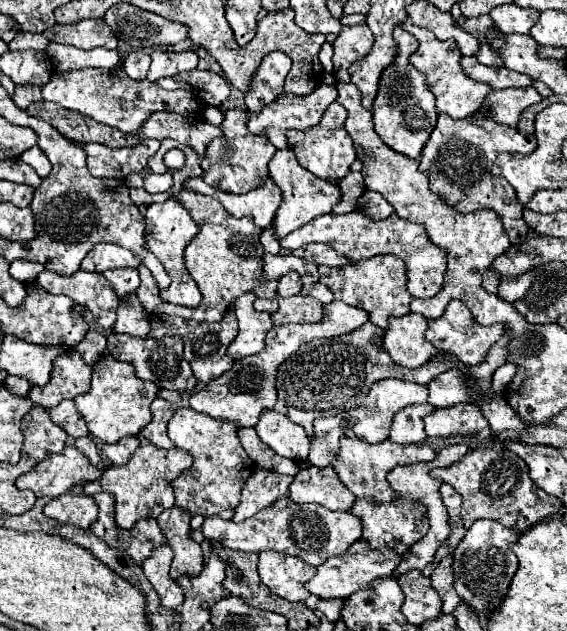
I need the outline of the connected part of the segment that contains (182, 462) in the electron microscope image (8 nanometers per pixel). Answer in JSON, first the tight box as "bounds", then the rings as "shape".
{"bounds":[83,445,193,529],"shape":[[[143,445],[135,451],[135,455],[125,465],[109,465],[97,481],[89,481],[83,485],[85,495],[93,495],[99,491],[107,491],[115,495],[117,501],[117,525],[121,529],[131,529],[137,521],[147,517],[157,517],[165,509],[173,507],[175,495],[171,481],[179,477],[185,469],[189,469],[193,457],[179,447],[173,449],[157,449],[155,445]]]}

